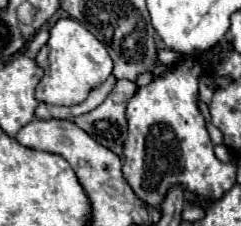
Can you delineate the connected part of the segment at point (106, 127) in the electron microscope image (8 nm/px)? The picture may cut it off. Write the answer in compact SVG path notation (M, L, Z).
M117 81L111 95L107 95L99 107L75 117L73 123L91 135L99 145L121 155L123 143L127 139L125 107L135 91L137 85L133 81Z

